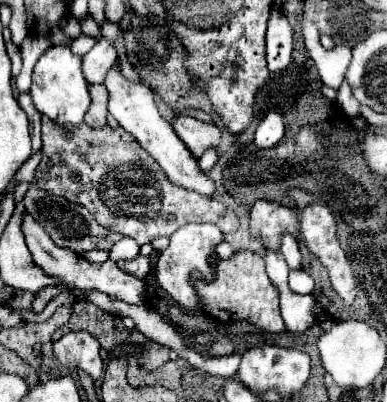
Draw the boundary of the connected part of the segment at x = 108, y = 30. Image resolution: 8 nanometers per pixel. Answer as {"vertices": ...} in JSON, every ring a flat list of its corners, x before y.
{"vertices":[[108,20,104,24,100,24,100,34,102,34,102,38,108,38,108,40,116,40,116,38,122,38,124,36,122,28,118,24,108,22]]}

